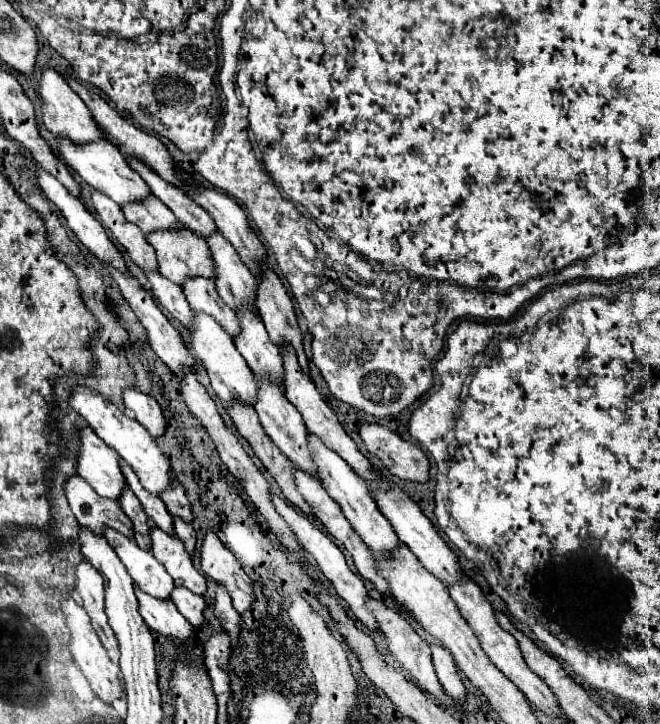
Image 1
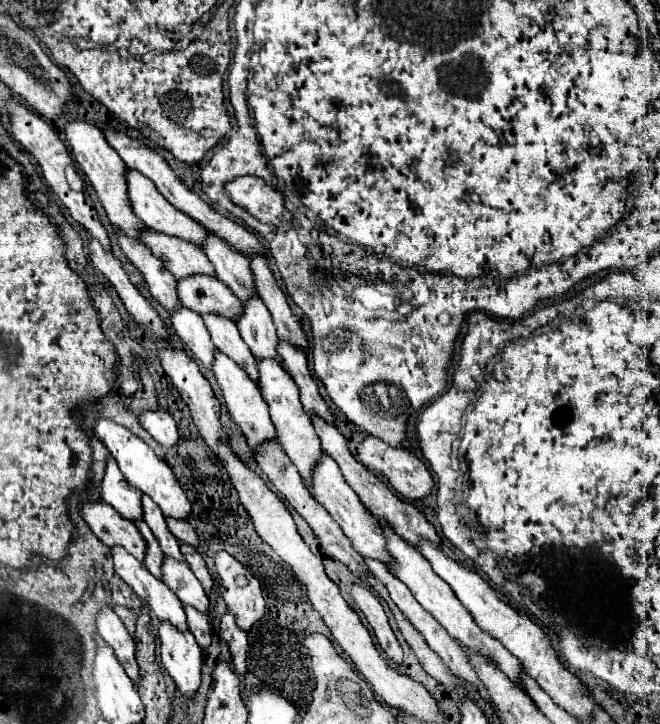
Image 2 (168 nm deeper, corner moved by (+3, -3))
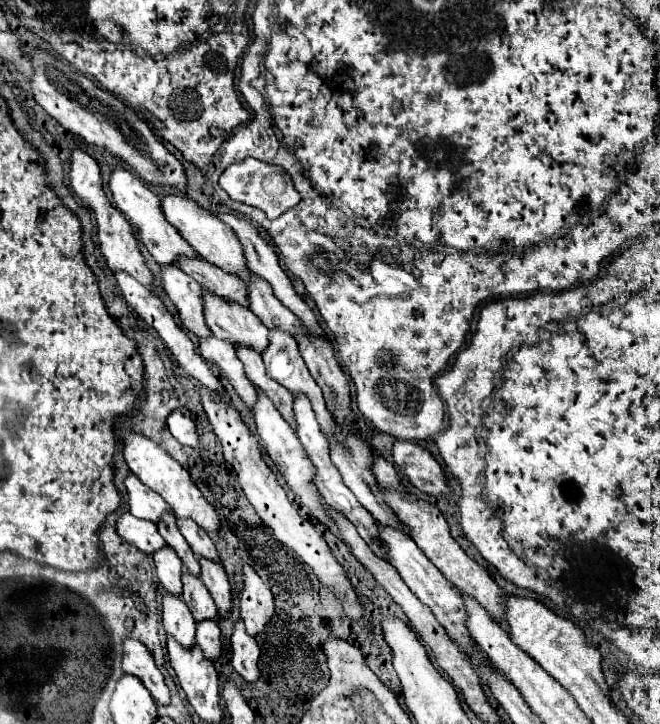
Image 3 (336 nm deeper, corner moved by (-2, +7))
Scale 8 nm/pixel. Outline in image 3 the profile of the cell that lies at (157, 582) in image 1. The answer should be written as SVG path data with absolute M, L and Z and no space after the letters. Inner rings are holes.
M163 592L163 628L169 636L179 640L183 646L195 644L195 618L187 610L181 596Z

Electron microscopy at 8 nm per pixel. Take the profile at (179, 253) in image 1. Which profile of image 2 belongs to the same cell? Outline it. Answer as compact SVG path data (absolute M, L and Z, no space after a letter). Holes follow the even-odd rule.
M190 276L178 280L178 296L196 314L218 314L232 322L242 316L242 302L218 278Z

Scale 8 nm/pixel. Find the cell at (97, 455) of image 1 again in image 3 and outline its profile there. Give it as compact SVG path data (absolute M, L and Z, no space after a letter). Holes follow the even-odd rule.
M127 474L123 484L127 488L131 514L135 518L145 518L145 520L157 522L163 512L171 510L171 508L167 508L167 502L163 498L159 498L159 494L155 494L151 488L143 486L139 482L139 478L135 478L135 474Z

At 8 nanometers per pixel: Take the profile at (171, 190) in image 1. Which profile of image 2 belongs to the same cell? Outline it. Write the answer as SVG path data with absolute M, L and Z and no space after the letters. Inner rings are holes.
M208 234L204 254L214 264L218 280L222 280L234 296L240 298L242 304L250 300L250 296L256 296L254 288L254 274L250 272L250 262L244 256L238 256L224 240L218 240L218 236Z

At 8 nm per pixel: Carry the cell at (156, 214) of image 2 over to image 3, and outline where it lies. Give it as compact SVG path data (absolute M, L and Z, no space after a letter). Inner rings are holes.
M161 194L159 198L161 198L161 210L163 210L167 222L179 230L179 234L189 242L189 246L193 250L197 250L199 256L203 256L205 260L209 260L211 264L215 264L223 270L247 280L249 270L247 270L247 262L243 258L243 248L227 224L223 224L215 216L211 216L211 212L207 212L193 200L185 198L183 194Z

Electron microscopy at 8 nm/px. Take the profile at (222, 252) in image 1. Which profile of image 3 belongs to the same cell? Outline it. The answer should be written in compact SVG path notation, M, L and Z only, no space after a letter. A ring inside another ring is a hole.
M269 330L271 334L271 346L267 346L267 350L263 352L263 362L265 362L265 368L267 368L267 374L269 378L277 380L279 384L287 386L287 390L291 390L293 394L295 392L305 392L313 404L313 412L317 416L317 422L321 426L323 432L331 432L331 426L333 426L333 418L331 414L327 412L325 408L325 400L323 400L323 392L319 388L319 384L315 382L315 378L311 378L311 372L307 370L307 364L303 362L299 350L297 350L297 342L291 338L291 334L283 332L283 330Z

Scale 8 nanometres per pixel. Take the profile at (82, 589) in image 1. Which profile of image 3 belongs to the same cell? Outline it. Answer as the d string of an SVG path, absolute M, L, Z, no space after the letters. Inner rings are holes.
M131 636L123 640L123 670L141 678L141 682L159 704L169 704L169 688L165 686L163 674L155 666L151 652Z

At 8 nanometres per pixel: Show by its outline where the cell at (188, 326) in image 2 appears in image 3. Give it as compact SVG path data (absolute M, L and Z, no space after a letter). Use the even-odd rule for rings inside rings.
M209 334L207 338L199 338L199 350L207 362L213 362L219 366L221 378L229 380L229 384L237 390L241 400L249 408L253 408L253 404L257 400L255 388L251 386L249 378L243 372L243 364L235 354L235 346L231 346L231 342L221 342L213 334Z

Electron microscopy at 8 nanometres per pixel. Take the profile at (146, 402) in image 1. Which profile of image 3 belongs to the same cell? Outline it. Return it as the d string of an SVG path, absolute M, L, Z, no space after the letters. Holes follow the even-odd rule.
M177 408L167 416L167 428L173 434L177 442L183 446L197 448L197 432L195 432L195 422L191 420L191 414L187 408Z

